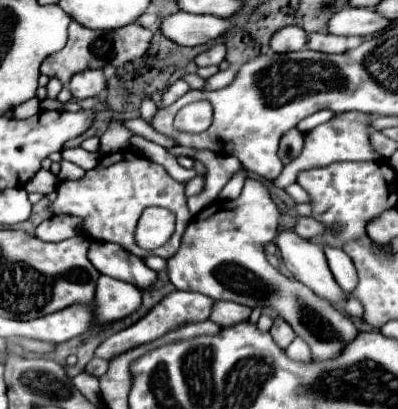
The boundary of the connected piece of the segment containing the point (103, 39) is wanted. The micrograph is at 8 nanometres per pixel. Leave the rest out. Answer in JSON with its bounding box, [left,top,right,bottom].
[41,22,153,84]

